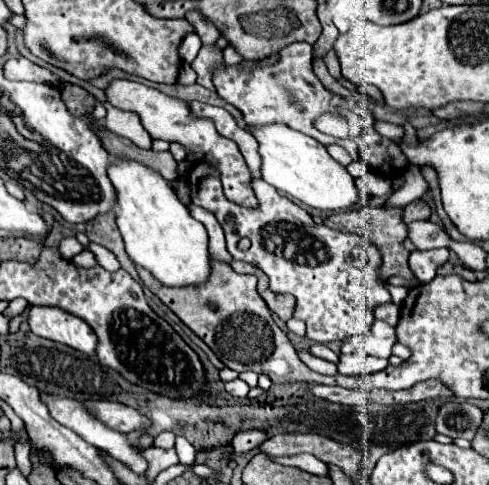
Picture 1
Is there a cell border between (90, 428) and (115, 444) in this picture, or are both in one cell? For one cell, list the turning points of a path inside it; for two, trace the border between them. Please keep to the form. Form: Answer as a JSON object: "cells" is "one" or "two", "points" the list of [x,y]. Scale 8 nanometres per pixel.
{"cells":"one","points":[[102,437]]}

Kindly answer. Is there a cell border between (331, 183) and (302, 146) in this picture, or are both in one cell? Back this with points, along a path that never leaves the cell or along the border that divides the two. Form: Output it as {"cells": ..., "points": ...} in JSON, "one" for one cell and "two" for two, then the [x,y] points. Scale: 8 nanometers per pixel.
{"cells":"one","points":[[309,168]]}

